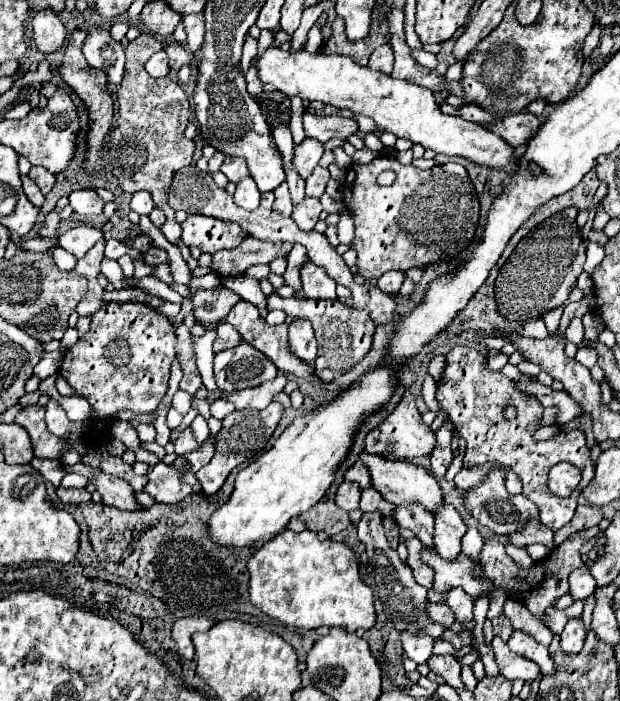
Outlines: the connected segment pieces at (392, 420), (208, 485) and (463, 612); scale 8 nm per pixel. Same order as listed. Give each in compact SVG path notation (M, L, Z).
M406 391L402 401L398 403L398 407L394 409L394 413L388 415L388 419L366 437L366 453L380 455L380 457L392 459L392 461L404 461L404 459L410 461L414 457L430 455L436 449L436 435L434 435L432 427L420 419L420 413L412 405L412 399L414 397L410 395L410 391Z
M272 401L264 411L232 411L224 421L222 421L222 429L216 437L216 455L214 459L204 465L196 477L202 483L202 491L206 495L214 495L218 493L218 489L222 487L222 483L226 481L226 477L230 475L230 471L246 461L250 461L256 453L260 453L264 449L264 445L268 443L268 439L272 437L280 417L282 417L284 407L276 401Z
M460 587L456 589L450 589L446 593L446 605L454 611L456 615L456 621L462 621L462 623L468 623L472 621L472 609L474 609L474 599L462 591Z

